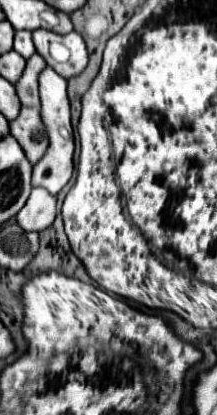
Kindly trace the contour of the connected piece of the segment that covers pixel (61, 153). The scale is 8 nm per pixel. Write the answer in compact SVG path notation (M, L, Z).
M52 67L42 69L38 83L40 83L40 103L42 103L40 117L42 117L42 123L46 127L50 145L48 145L42 161L38 161L34 165L32 187L44 187L52 195L58 195L74 173L74 161L72 161L72 157L74 157L74 137L72 137L72 125L70 125L70 101L68 101L68 95L66 95L66 79L60 77Z

